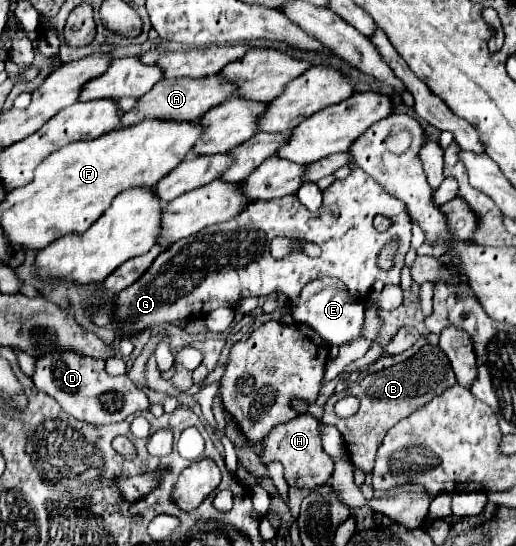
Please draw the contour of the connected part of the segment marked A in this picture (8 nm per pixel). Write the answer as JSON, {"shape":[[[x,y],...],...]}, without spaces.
{"shape":[[[182,77],[182,79],[162,79],[160,83],[156,83],[144,97],[138,99],[138,103],[134,105],[132,111],[124,113],[118,127],[130,127],[130,125],[138,125],[146,119],[160,119],[160,121],[196,121],[196,117],[200,117],[200,113],[206,113],[210,107],[220,105],[222,101],[226,101],[232,95],[232,89],[236,89],[236,85],[228,85],[228,81],[224,81],[222,77],[204,77],[204,79],[190,79],[190,77]]]}

